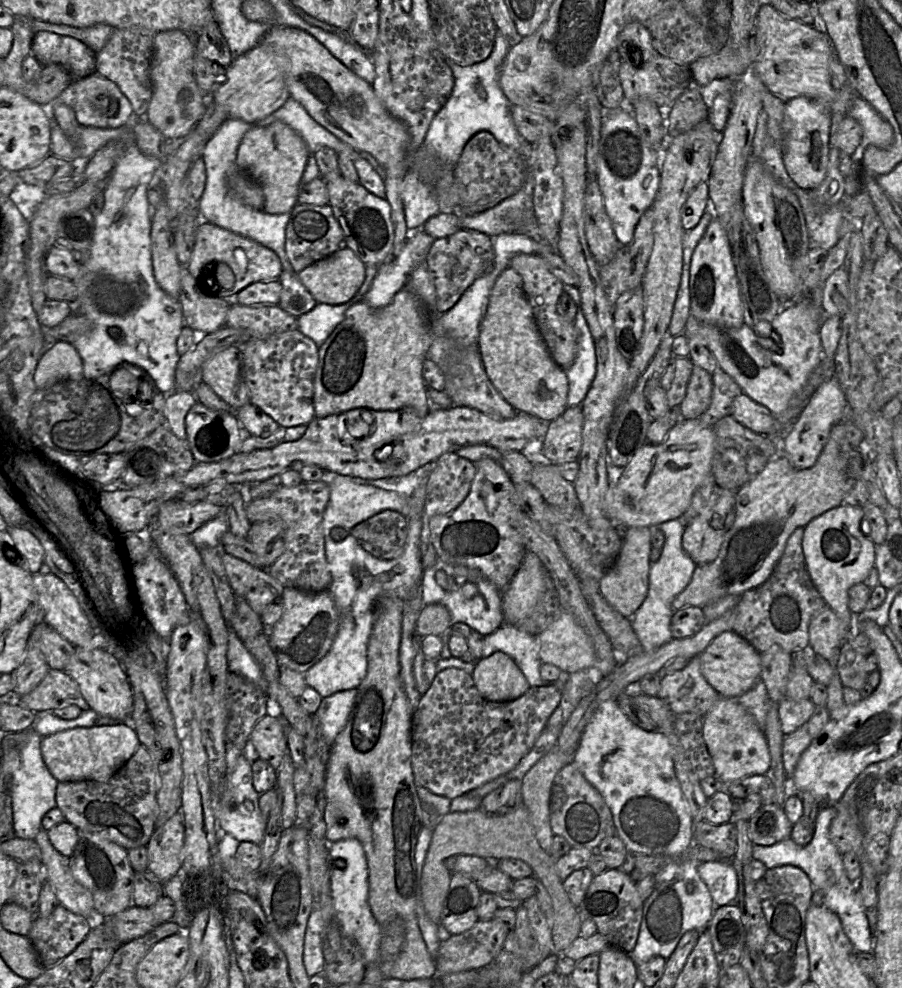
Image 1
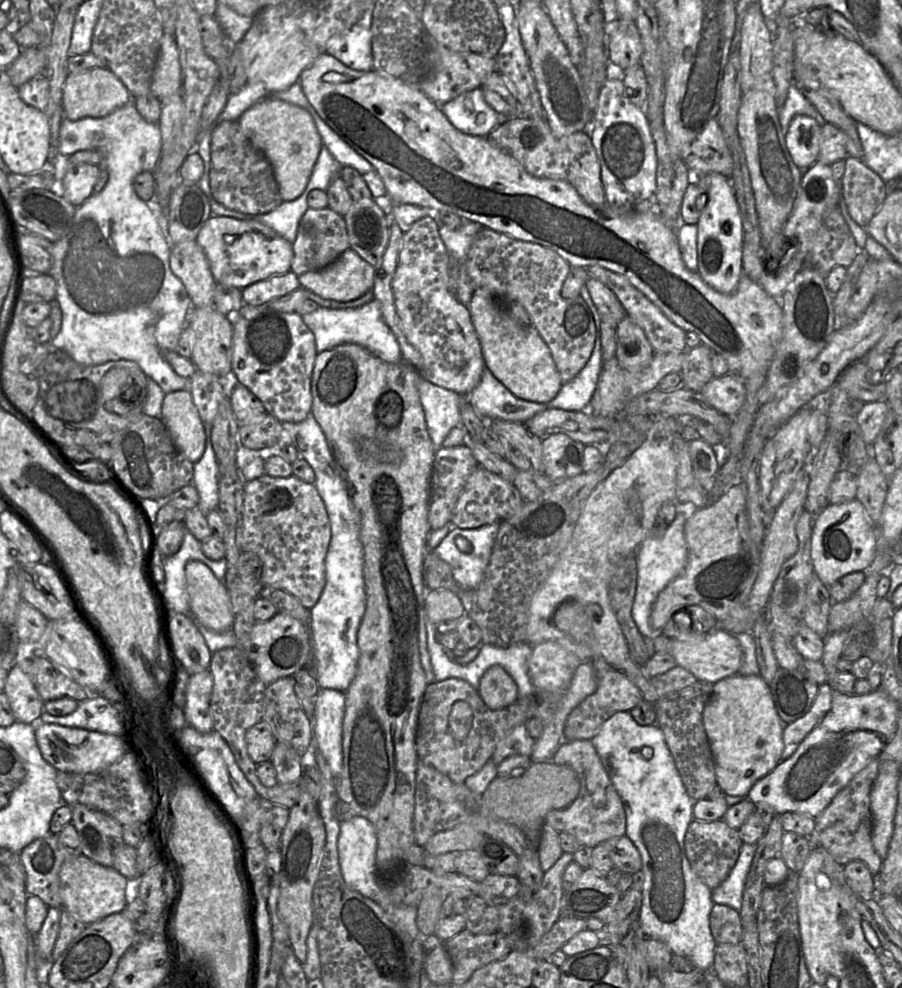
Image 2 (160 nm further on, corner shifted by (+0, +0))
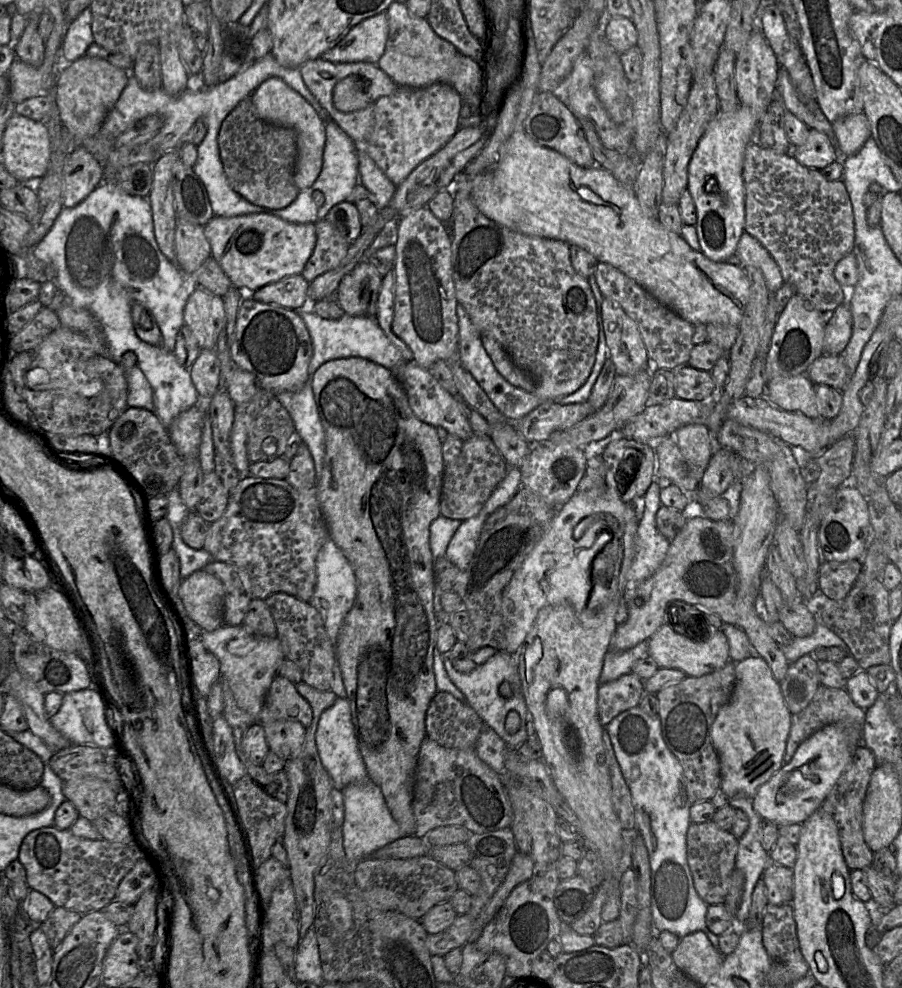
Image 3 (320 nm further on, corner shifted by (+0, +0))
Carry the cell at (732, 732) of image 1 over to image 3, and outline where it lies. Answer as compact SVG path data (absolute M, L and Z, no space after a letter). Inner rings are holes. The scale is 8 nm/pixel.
M750 656L735 663L735 675L731 698L712 724L711 740L720 762L720 788L730 799L753 799L758 788L783 765L792 714L763 658Z

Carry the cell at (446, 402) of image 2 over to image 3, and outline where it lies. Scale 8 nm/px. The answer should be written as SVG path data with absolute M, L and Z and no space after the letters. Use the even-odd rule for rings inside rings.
M309 306L296 311L305 322L312 341L313 355L308 367L311 377L323 363L334 359L362 357L388 369L393 369L405 361L400 350L388 339L375 317L344 314L339 319L331 320L320 317Z

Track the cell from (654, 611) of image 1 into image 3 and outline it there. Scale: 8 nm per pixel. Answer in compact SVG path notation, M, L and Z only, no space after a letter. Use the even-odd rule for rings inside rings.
M654 481L641 501L628 503L635 505L639 517L635 558L629 573L629 590L656 572L671 543L656 526L656 514L661 506L660 490L664 484L670 483Z

